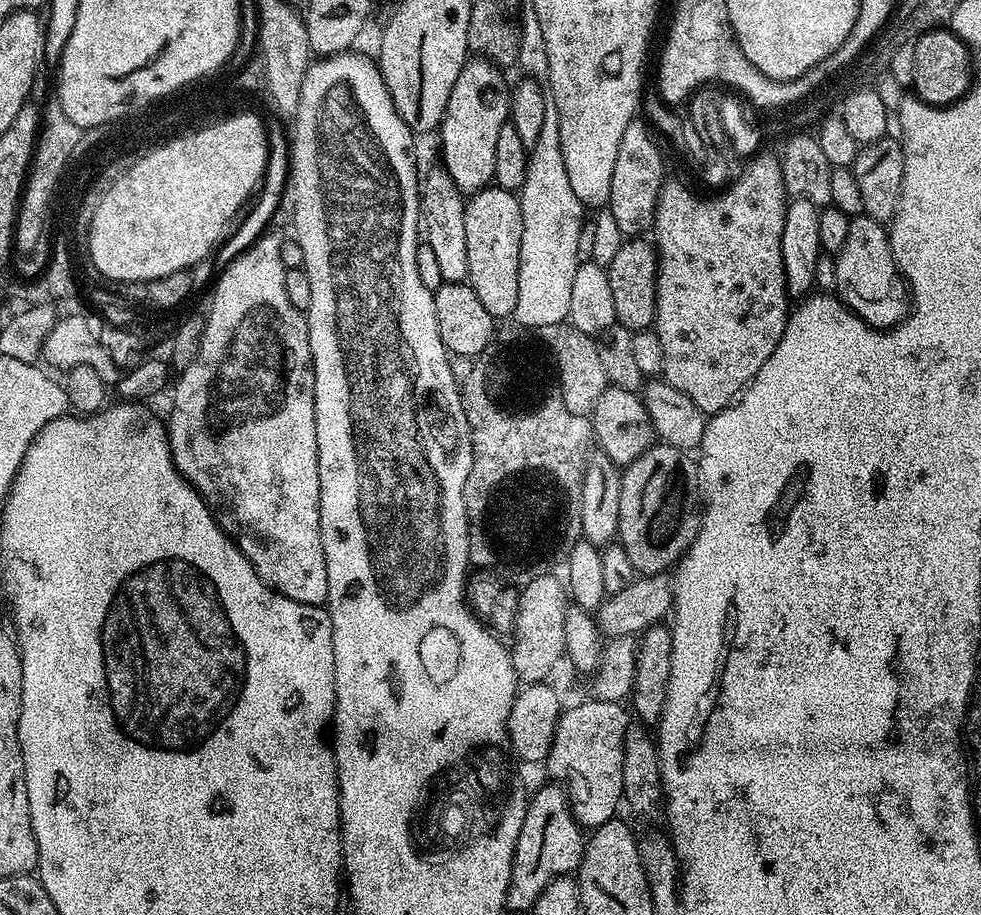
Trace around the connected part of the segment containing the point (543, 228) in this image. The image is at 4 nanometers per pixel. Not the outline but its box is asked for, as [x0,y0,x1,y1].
[514,93,586,330]

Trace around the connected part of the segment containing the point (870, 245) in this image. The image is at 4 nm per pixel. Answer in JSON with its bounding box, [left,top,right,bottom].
[835,215,910,330]

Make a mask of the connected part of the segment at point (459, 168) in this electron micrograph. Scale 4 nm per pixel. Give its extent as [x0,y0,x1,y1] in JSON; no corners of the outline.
[440,58,510,194]

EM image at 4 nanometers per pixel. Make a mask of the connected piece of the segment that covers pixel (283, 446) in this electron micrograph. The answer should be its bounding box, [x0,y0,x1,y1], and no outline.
[167,234,328,605]

